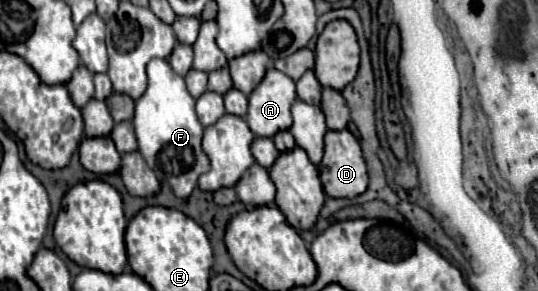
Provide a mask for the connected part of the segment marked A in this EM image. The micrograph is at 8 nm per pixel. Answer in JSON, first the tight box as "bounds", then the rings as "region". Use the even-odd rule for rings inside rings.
{"bounds":[247,67,297,137],"region":[[[269,67],[263,81],[259,83],[259,87],[249,97],[249,113],[247,113],[249,129],[257,137],[275,137],[275,133],[289,129],[291,127],[291,105],[295,101],[297,101],[295,81],[291,77],[287,77],[283,71]]]}

